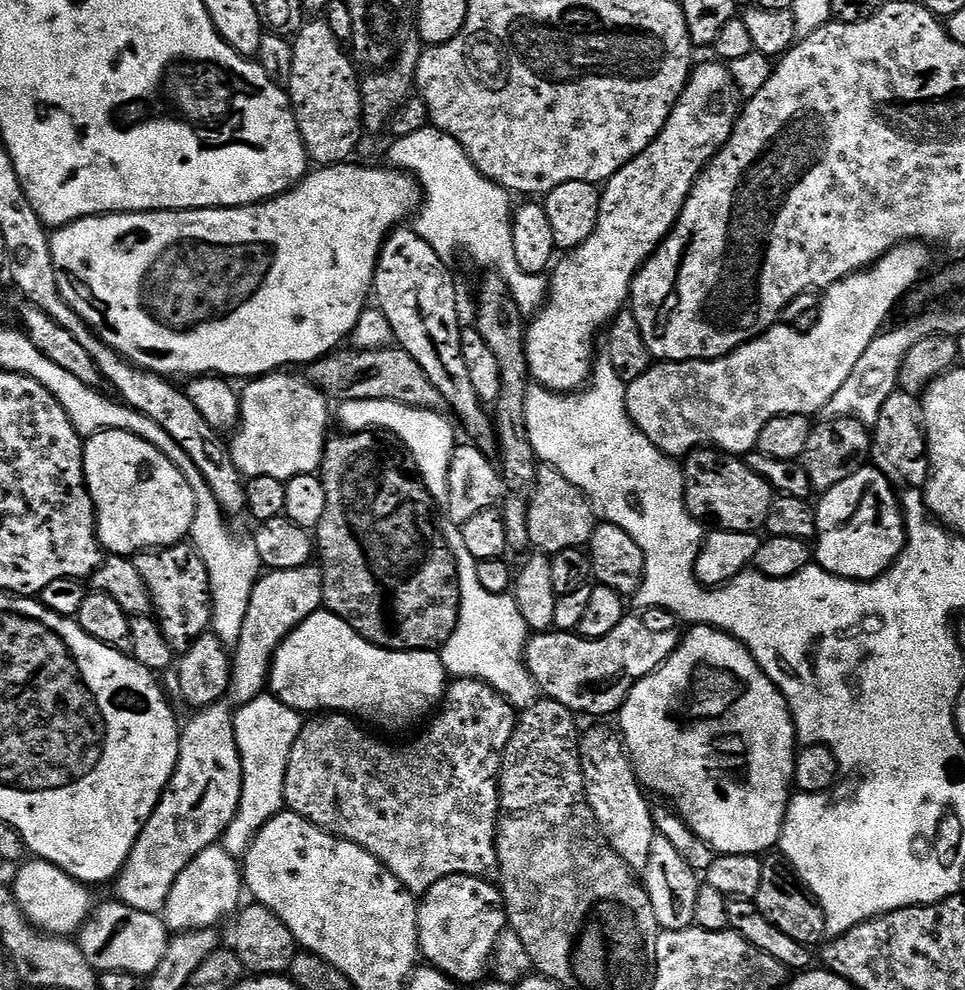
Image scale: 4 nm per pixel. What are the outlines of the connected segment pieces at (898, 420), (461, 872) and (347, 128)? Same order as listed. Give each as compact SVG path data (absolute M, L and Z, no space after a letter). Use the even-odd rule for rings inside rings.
M899 390L890 394L882 405L871 434L871 463L892 485L901 486L916 479L919 481L927 473L928 440L924 437L924 409L917 397Z
M456 678L447 685L442 707L431 717L428 729L413 742L409 748L391 748L380 740L375 740L368 732L359 728L357 721L348 714L316 714L312 720L301 727L298 738L292 747L286 770L284 802L289 812L297 812L302 818L312 821L319 828L325 829L342 840L349 840L362 846L374 858L378 858L402 882L402 886L413 894L423 894L447 876L487 877L497 871L496 838L500 819L500 765L504 763L504 751L514 734L518 712L511 702L500 692L494 691L489 684L481 680Z
M324 18L309 19L292 40L292 49L294 74L286 85L286 91L296 113L298 130L309 161L316 166L351 161L360 144L360 132L365 131L364 111L360 105L360 80L356 76L357 65L353 57L334 36Z

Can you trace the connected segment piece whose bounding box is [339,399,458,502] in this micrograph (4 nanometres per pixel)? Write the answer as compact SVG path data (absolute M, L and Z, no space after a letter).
M382 399L346 400L339 407L340 422L345 431L380 431L399 438L403 447L410 453L412 463L422 477L424 487L428 489L428 495L436 502L447 501L450 458L457 446L458 437L451 422L440 416L444 414L431 408L411 408L402 403Z

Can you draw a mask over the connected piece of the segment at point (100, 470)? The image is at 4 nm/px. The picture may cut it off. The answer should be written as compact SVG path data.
M106 430L87 437L84 477L96 507L96 533L105 553L132 558L189 539L196 505L194 490L182 470L141 436Z

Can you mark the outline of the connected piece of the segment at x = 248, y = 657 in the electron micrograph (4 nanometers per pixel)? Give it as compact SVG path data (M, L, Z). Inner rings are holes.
M309 562L298 566L294 570L271 570L265 571L257 580L254 590L250 594L250 610L246 610L246 622L242 622L242 634L232 656L232 681L228 684L228 696L233 700L233 705L243 706L259 696L265 695L270 684L270 677L273 672L273 657L280 649L280 643L299 626L303 620L310 618L314 613L324 608L324 573L315 563ZM260 635L264 635L265 646L264 656L260 660Z

